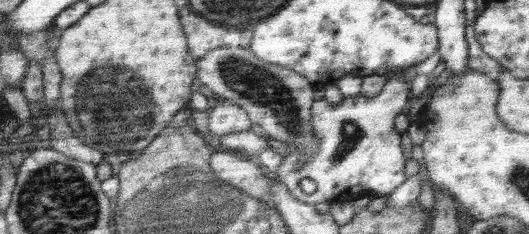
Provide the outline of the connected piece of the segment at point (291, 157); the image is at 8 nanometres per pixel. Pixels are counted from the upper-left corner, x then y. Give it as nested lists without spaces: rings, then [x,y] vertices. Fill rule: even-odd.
[[[400,76],[385,82],[380,95],[374,98],[344,97],[338,104],[330,104],[326,100],[316,100],[311,107],[310,126],[314,136],[318,138],[319,152],[310,157],[306,163],[302,161],[301,152],[287,145],[286,156],[276,171],[276,177],[289,189],[289,193],[306,205],[324,204],[324,202],[348,202],[360,192],[374,192],[377,195],[388,195],[407,180],[405,165],[407,159],[402,152],[401,135],[395,128],[396,116],[404,111],[410,94],[409,84]],[[310,179],[316,183],[316,190],[311,194],[304,193],[300,188],[301,180]]]

